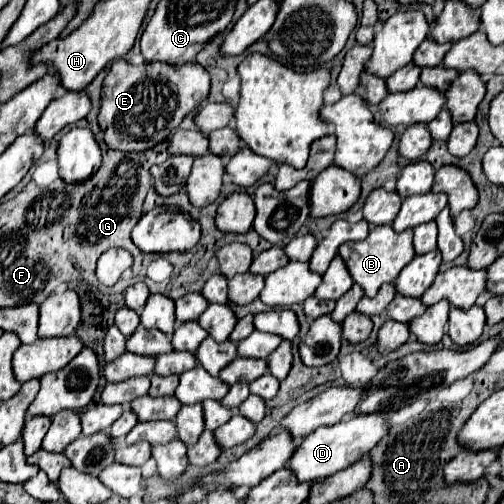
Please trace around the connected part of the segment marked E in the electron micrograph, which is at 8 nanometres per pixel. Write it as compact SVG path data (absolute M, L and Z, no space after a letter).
M119 59L111 63L111 69L103 81L99 127L107 147L133 153L147 151L165 141L169 133L193 111L209 93L209 71L197 63L167 65L167 63L143 63L139 67Z

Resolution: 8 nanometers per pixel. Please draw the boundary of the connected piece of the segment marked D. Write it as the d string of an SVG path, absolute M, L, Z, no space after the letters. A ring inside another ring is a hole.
M383 413L349 415L333 427L315 429L295 449L287 467L293 471L293 475L297 477L299 483L315 483L315 481L325 479L341 469L347 469L349 465L357 463L367 451L371 451L377 445L377 441L387 433L385 419L387 419L387 415L383 415Z

